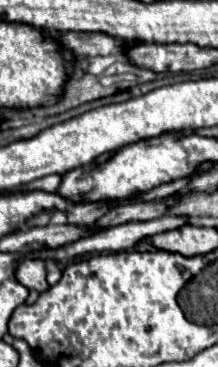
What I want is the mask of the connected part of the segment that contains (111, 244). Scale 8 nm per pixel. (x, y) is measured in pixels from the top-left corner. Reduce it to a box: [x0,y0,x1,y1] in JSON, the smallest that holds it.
[42,216,188,262]

